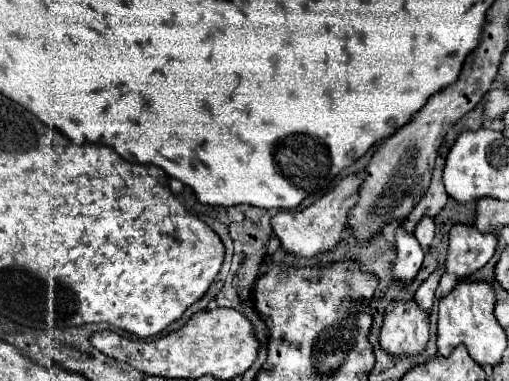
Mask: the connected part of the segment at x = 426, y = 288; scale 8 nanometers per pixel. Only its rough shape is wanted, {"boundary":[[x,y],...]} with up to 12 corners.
{"boundary":[[443,266],[419,286],[415,300],[431,312]]}

